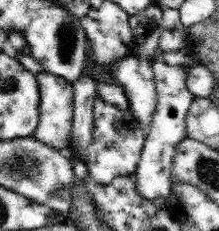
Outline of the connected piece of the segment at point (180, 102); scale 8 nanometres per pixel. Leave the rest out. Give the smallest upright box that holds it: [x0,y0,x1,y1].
[133,61,195,203]

